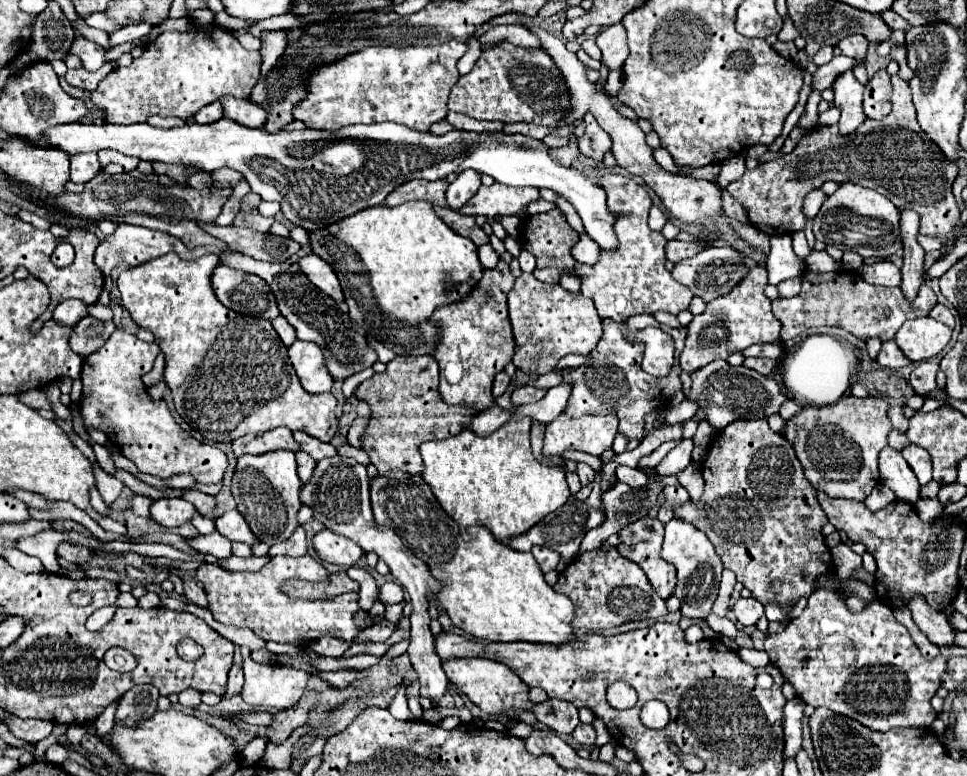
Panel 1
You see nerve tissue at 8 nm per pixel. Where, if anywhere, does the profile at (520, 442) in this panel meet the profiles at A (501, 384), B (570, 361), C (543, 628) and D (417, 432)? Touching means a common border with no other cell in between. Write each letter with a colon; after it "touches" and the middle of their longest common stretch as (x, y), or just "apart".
A: apart
B: apart
C: touches (454, 519)
D: touches (434, 440)

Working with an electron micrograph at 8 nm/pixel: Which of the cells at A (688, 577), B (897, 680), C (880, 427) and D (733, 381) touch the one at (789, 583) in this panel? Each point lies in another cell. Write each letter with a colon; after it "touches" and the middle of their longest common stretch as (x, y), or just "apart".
A: touches (706, 536)
B: touches (824, 589)
C: touches (799, 461)
D: touches (742, 419)

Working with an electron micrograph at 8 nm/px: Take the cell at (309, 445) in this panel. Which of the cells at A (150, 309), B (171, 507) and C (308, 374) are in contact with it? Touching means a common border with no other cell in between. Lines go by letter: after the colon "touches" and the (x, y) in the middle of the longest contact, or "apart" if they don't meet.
A: touches (312, 436)
B: apart
C: apart

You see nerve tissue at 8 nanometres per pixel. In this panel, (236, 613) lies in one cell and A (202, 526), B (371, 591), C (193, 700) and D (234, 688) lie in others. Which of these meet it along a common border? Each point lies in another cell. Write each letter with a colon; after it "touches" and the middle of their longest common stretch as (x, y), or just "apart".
A: apart
B: touches (357, 600)
C: apart
D: apart

